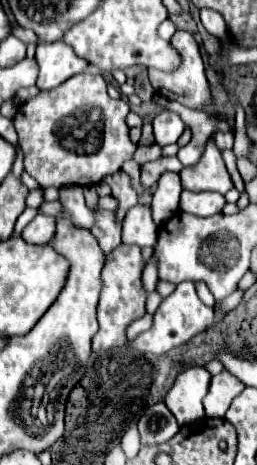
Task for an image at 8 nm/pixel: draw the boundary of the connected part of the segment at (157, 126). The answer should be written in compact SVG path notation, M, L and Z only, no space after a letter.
M162 111L154 117L152 121L152 127L154 127L154 141L156 145L164 147L164 145L170 145L170 143L176 143L178 137L184 133L186 125L182 123L182 119L178 117L178 113L174 111Z

